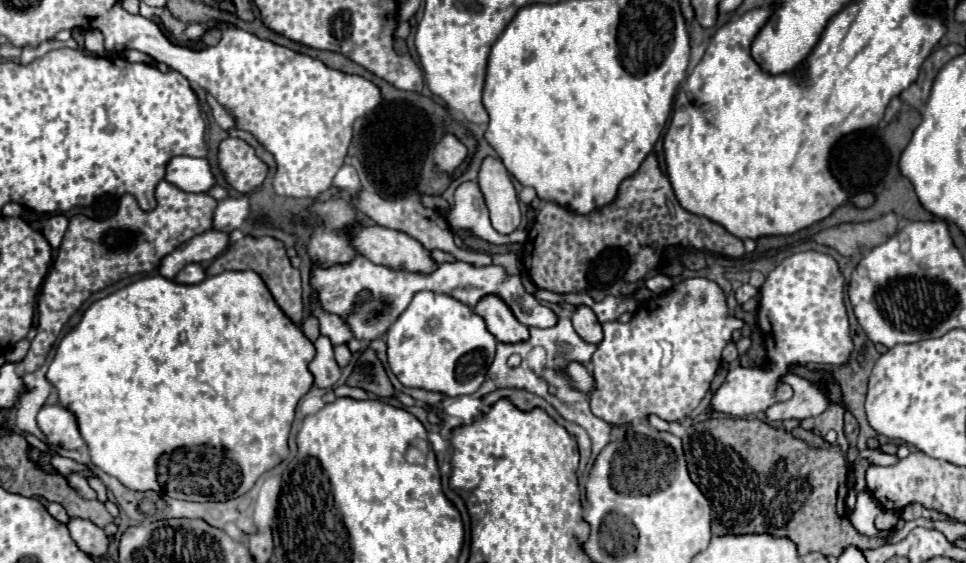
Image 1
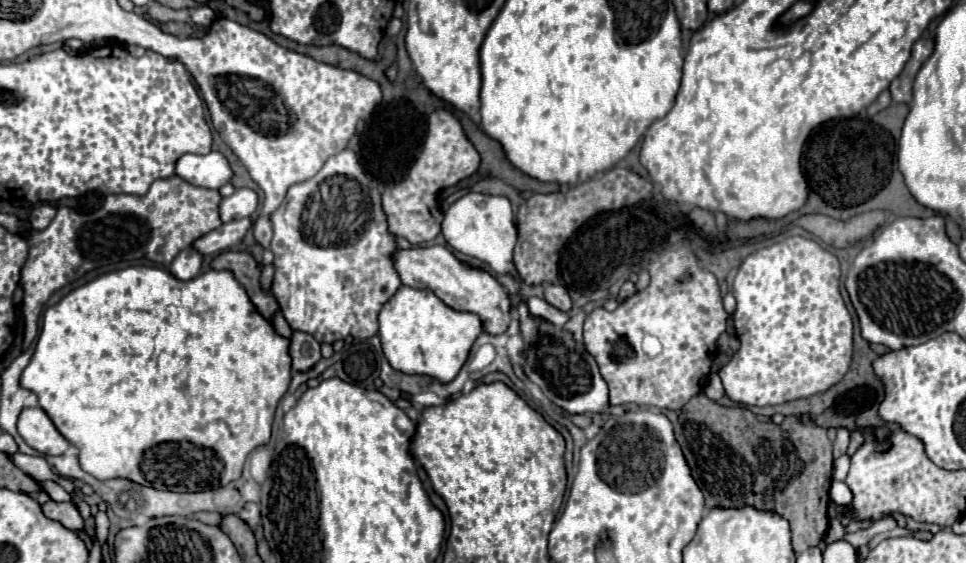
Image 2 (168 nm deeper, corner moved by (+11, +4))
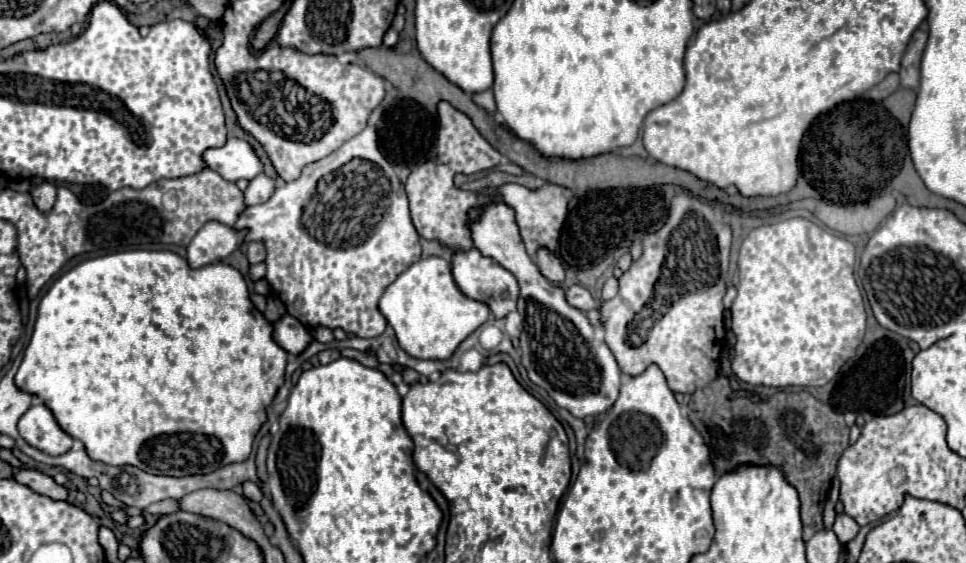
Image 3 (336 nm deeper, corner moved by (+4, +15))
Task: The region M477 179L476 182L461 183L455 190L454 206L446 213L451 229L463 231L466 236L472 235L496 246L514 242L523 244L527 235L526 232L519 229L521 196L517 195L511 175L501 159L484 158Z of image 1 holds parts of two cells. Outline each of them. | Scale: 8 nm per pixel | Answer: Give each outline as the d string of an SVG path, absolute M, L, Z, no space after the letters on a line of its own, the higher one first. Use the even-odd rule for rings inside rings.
M484 158L477 179L492 227L501 234L510 234L519 229L521 196L517 195L511 175L501 159Z
M477 181L461 183L455 190L454 201L453 208L446 213L453 231L463 231L466 236L472 235L496 246L525 242L526 232L520 229L501 234L492 227L489 210Z

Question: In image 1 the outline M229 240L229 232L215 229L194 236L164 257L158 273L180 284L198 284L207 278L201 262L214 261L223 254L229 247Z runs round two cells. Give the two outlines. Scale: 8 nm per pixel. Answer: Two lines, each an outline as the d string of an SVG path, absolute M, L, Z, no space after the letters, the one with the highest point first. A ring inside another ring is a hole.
M215 229L194 236L180 245L175 252L164 257L158 273L172 280L188 264L214 261L219 254L223 254L228 249L229 240L229 232Z
M192 263L184 266L174 277L174 281L180 284L194 285L207 278L206 271L201 263Z

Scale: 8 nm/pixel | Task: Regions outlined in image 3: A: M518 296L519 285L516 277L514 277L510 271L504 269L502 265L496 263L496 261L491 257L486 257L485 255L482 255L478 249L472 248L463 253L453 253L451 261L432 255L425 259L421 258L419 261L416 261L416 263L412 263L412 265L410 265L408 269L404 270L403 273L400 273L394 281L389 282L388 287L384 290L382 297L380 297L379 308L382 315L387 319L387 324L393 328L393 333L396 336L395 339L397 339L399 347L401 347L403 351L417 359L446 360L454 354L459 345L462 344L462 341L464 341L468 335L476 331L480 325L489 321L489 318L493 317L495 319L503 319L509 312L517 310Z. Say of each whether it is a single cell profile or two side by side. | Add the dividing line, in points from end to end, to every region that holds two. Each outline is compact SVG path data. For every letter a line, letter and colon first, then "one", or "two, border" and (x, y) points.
A: two, border (451, 261), (451, 274), (457, 286), (467, 296), (481, 300), (490, 309), (492, 316)

